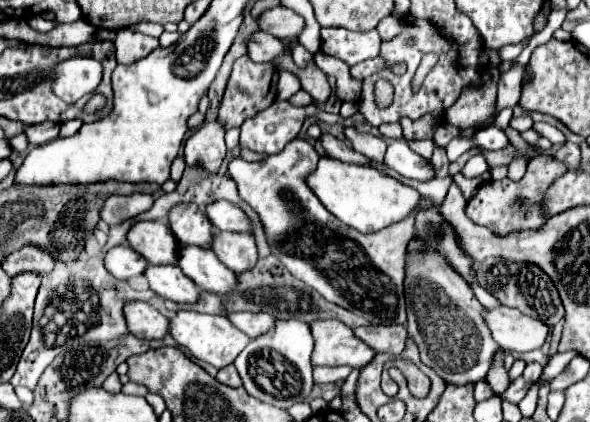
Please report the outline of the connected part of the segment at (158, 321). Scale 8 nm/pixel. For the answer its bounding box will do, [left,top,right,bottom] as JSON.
[124,302,168,340]

